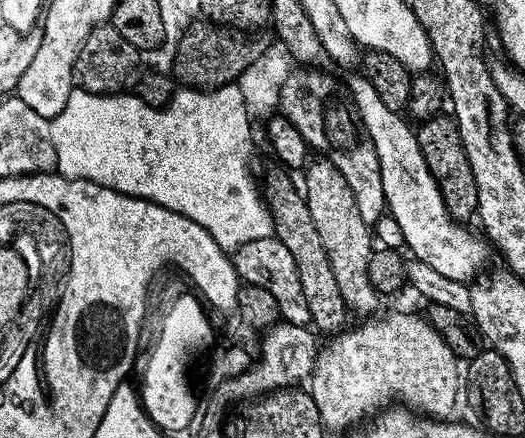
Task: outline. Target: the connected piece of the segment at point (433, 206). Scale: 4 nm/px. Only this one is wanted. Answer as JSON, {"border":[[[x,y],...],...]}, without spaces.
{"border":[[[356,74],[352,81],[347,81],[346,87],[366,134],[370,134],[374,142],[374,150],[378,150],[386,208],[398,222],[398,226],[402,226],[407,251],[412,251],[411,255],[415,259],[438,270],[439,274],[444,274],[447,278],[471,281],[471,276],[479,270],[480,263],[490,253],[489,245],[479,235],[476,237],[474,233],[467,232],[463,223],[450,218],[436,179],[426,166],[426,158],[422,158],[413,125],[401,113],[385,106],[382,98],[378,98],[378,90],[374,90],[374,86],[363,75]]]}

